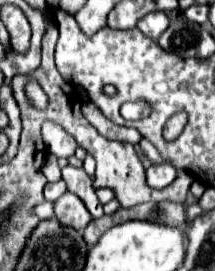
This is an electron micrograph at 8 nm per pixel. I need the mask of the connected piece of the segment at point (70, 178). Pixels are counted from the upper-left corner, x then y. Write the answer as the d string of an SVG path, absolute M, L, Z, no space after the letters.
M65 166L61 172L63 172L63 180L67 184L67 190L77 194L83 200L83 204L87 206L87 210L91 212L93 218L101 218L103 206L97 200L91 176L83 168L73 168L73 166Z

